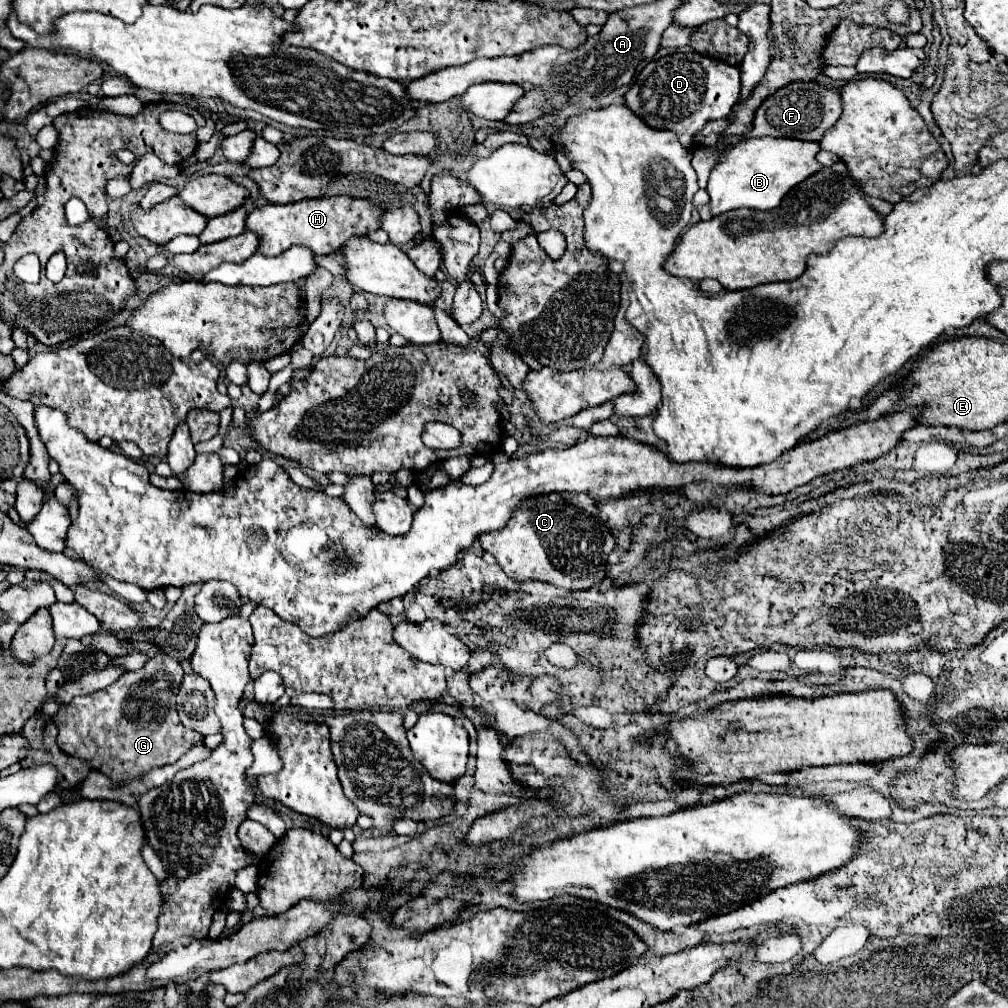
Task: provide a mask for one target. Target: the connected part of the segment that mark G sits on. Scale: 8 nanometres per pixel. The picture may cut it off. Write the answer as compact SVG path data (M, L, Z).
M166 655L152 657L142 669L126 671L108 689L86 697L74 697L52 717L58 727L58 747L84 759L92 769L106 773L112 781L124 783L150 769L174 763L190 747L202 743L202 735L184 729L174 705L164 713L164 669L182 669Z

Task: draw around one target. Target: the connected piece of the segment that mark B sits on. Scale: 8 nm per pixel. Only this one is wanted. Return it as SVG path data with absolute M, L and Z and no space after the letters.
M762 137L762 139L746 139L736 143L718 163L708 181L708 195L712 205L712 215L726 213L738 207L768 211L780 205L782 197L796 185L802 183L806 177L818 173L822 165L816 161L816 153L820 145L814 141L796 141L796 139L776 139L776 137Z

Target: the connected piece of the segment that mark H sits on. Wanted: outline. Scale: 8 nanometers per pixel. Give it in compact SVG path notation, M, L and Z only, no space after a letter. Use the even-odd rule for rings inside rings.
M346 195L338 197L320 197L320 199L304 199L292 205L264 205L256 207L246 217L246 229L254 231L260 237L258 253L264 255L280 255L292 245L310 247L316 255L328 255L336 251L348 237L366 235L380 229L382 207L372 205L366 199L354 199Z

